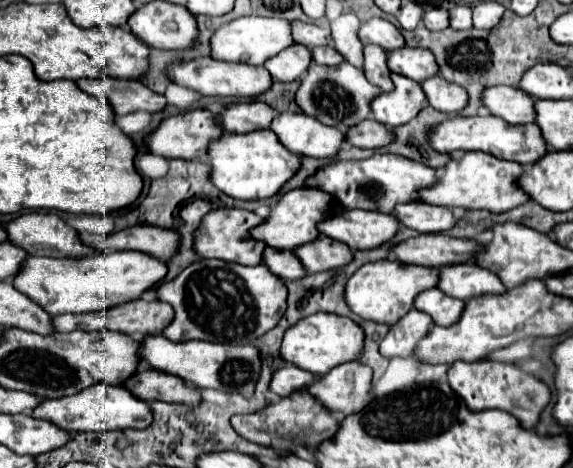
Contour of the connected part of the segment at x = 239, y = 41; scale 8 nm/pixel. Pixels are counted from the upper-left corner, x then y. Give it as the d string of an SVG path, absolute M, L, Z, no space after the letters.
M240 17L222 25L212 35L212 57L218 61L230 63L248 63L248 65L262 65L270 57L278 55L282 49L294 45L290 21L278 17Z

